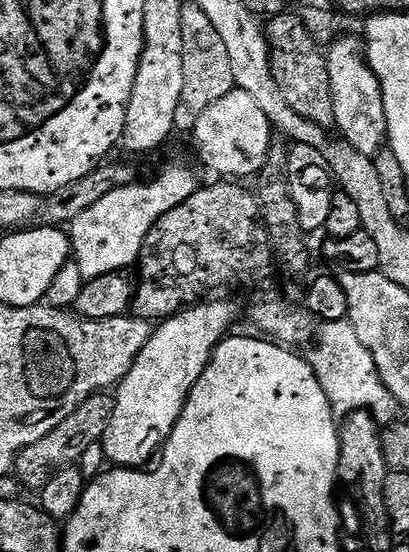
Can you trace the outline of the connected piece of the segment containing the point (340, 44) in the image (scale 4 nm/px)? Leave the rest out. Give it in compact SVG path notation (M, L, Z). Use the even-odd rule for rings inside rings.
M336 36L326 50L329 85L332 88L334 128L338 136L349 143L361 155L374 159L388 144L387 120L383 92L377 75L367 61L364 42L355 37Z

